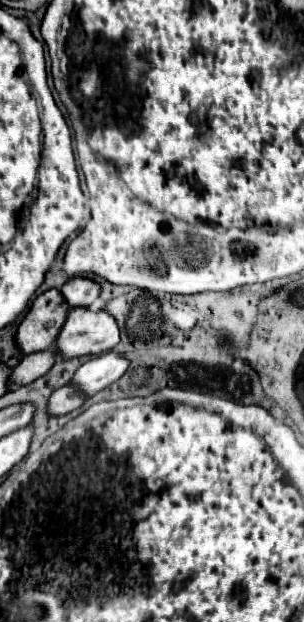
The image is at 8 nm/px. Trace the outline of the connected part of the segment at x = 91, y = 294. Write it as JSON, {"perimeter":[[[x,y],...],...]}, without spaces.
{"perimeter":[[[73,278],[65,282],[61,294],[69,308],[87,308],[99,298],[99,286],[87,278]]]}

